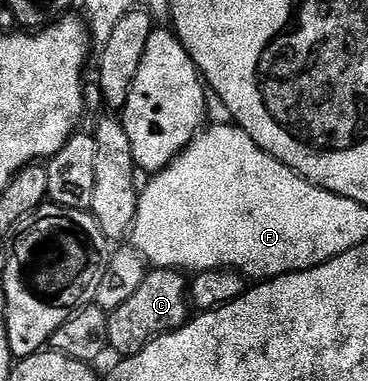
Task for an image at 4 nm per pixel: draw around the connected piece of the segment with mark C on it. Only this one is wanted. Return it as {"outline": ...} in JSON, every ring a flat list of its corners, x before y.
{"outline":[[152,269,145,276,141,288,121,304,121,308,107,315,107,344,119,356,141,352,148,342,160,338,170,330,178,330,189,320,189,282,178,270]]}

